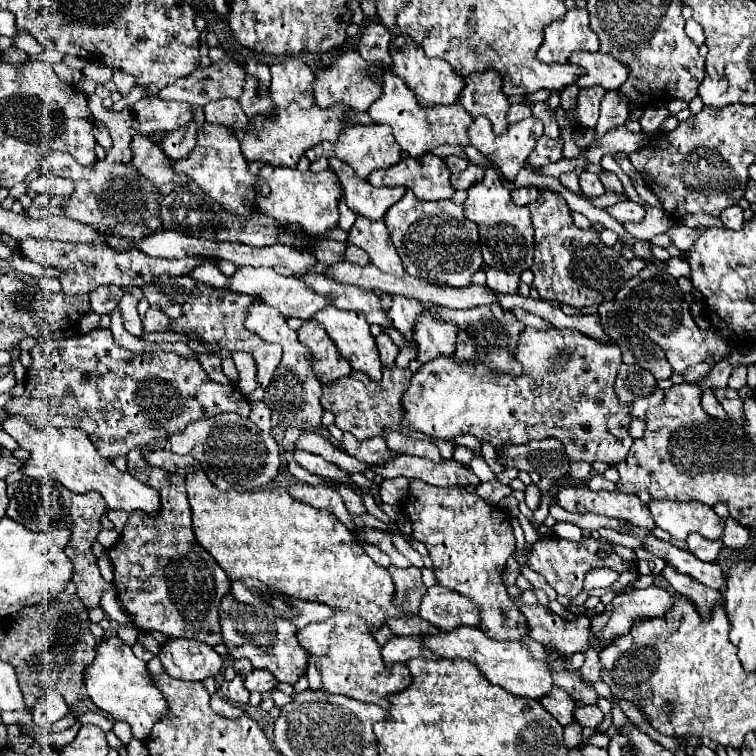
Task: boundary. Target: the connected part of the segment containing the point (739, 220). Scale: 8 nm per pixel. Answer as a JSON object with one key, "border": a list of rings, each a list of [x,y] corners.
{"border":[[[734,205],[734,207],[728,207],[726,211],[722,211],[720,215],[722,223],[728,227],[728,229],[734,229],[738,231],[742,225],[744,225],[744,215],[742,215],[742,207],[740,205]]]}

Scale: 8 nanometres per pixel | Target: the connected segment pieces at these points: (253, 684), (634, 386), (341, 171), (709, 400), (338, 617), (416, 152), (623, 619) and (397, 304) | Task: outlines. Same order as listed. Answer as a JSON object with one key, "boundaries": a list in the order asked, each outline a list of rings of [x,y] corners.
{"boundaries":[[[[254,669],[252,673],[246,675],[246,681],[244,681],[246,689],[248,691],[258,691],[258,693],[266,693],[266,691],[272,691],[274,685],[276,685],[276,679],[274,675],[270,675],[268,671],[262,671],[262,669]]],[[[622,363],[618,369],[618,379],[614,381],[614,391],[618,395],[618,403],[634,403],[638,397],[650,397],[658,381],[650,375],[650,371],[638,365]]],[[[328,159],[330,167],[334,169],[336,177],[340,179],[342,187],[344,187],[344,199],[346,205],[372,221],[378,221],[384,217],[384,213],[404,197],[406,189],[402,187],[374,187],[364,179],[358,179],[358,175],[352,171],[352,167],[348,167],[344,161],[340,159]]],[[[706,389],[706,391],[702,393],[702,409],[704,409],[710,417],[716,417],[716,419],[728,419],[726,411],[722,409],[722,405],[718,403],[718,399],[716,399],[712,393],[714,393],[714,391],[710,391],[710,389]]],[[[338,611],[324,623],[310,623],[298,631],[298,643],[308,651],[308,667],[306,677],[310,681],[310,689],[322,689],[328,693],[346,695],[358,699],[362,703],[376,703],[380,707],[388,707],[384,701],[386,695],[394,691],[402,691],[410,685],[412,675],[404,663],[396,663],[386,667],[380,655],[380,645],[374,641],[366,623],[354,615]]],[[[388,69],[384,71],[384,87],[378,101],[374,101],[368,109],[370,117],[380,125],[390,125],[394,139],[398,145],[414,159],[422,159],[426,153],[440,145],[460,145],[468,147],[468,127],[472,123],[470,113],[462,107],[460,99],[450,107],[420,107],[416,105],[414,93],[404,85],[404,81],[396,75],[392,75]]],[[[646,587],[628,595],[618,595],[614,605],[606,605],[604,613],[592,619],[592,633],[602,639],[614,639],[630,631],[638,619],[654,619],[664,615],[674,603],[674,593],[662,587]]],[[[394,295],[392,301],[394,303],[388,313],[388,319],[392,321],[394,329],[398,329],[406,337],[406,341],[412,341],[414,339],[414,321],[418,319],[418,315],[422,315],[422,303],[400,297],[400,295]]]]}

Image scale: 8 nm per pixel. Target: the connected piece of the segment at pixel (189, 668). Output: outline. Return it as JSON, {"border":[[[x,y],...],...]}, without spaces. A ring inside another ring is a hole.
{"border":[[[168,639],[158,659],[170,675],[184,681],[204,681],[224,667],[222,657],[210,645],[190,639]]]}

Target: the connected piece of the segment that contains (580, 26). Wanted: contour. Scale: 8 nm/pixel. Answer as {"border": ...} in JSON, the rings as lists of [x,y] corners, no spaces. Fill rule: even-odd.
{"border":[[[574,7],[544,29],[544,43],[538,49],[538,59],[544,63],[566,63],[578,49],[598,51],[598,37],[588,27],[588,11]]]}

